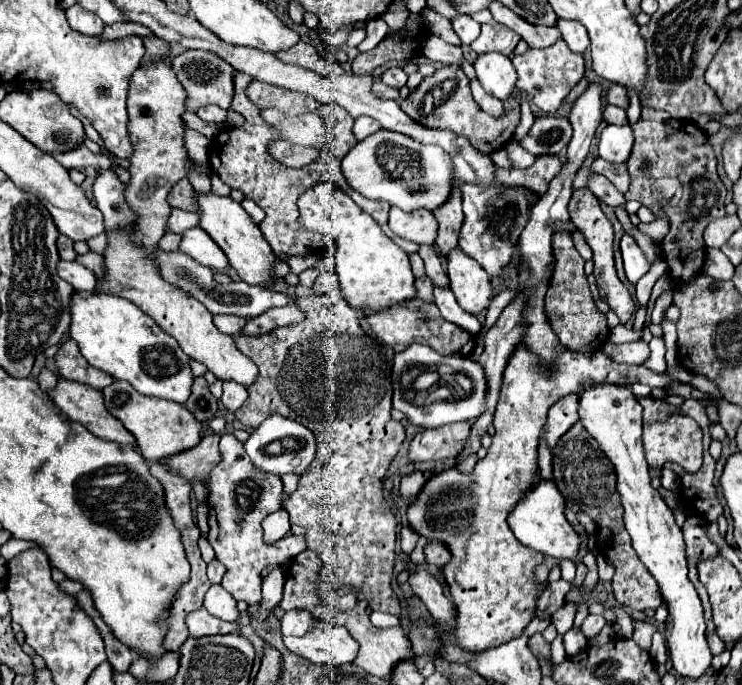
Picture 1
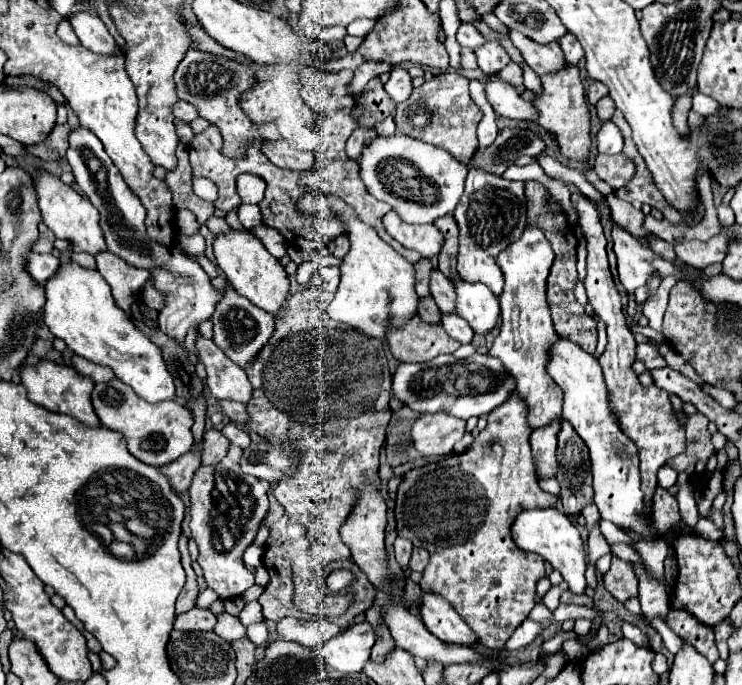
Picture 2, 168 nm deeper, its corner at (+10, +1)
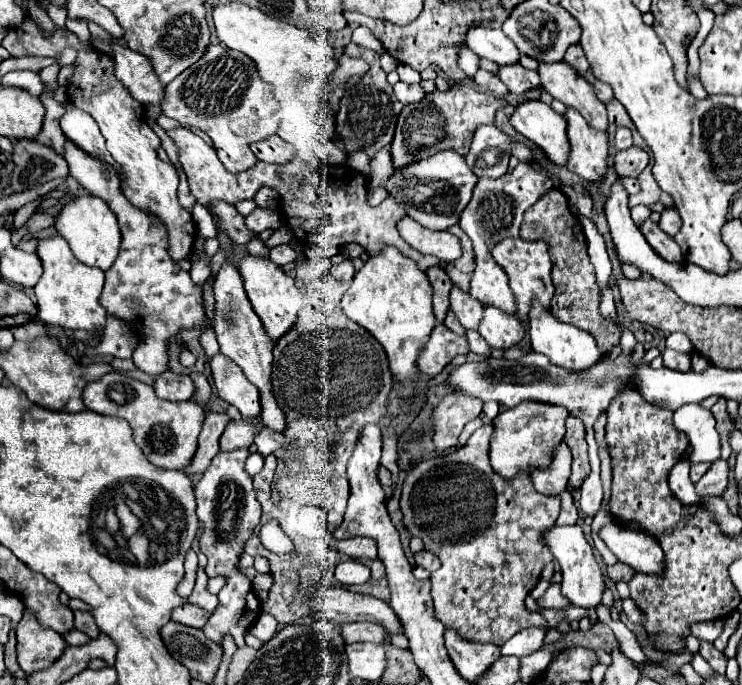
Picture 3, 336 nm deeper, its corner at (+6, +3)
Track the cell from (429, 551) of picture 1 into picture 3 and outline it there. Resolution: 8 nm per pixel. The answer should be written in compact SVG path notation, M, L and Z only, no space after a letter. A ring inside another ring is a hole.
M422 550L422 552L414 554L414 560L416 560L416 564L418 564L418 566L426 568L428 572L434 572L434 570L438 570L438 568L440 568L440 560L438 560L432 552L428 552L428 550Z

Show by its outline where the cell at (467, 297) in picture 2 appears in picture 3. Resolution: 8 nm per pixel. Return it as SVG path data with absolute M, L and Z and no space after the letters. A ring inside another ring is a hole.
M484 306L484 318L478 332L492 348L508 350L522 342L524 324L518 322L518 318L512 318L502 310L496 310L494 306Z

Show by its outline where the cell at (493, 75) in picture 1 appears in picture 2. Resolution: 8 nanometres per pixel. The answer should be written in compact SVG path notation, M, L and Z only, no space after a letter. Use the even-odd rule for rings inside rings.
M500 74L486 76L484 92L498 116L506 116L514 120L536 120L538 118L538 112L532 106L532 102L522 100L518 90L512 84L508 84L504 78L500 78Z

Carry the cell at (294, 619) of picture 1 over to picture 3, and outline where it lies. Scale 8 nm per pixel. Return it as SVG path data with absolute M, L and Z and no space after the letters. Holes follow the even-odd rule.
M352 622L352 624L344 624L342 628L344 628L342 634L348 644L352 644L352 642L384 642L388 636L384 626L374 624L374 622Z

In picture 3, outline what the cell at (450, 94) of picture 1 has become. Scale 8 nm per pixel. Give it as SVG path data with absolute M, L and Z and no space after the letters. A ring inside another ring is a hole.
M454 84L450 94L436 90L422 102L404 106L398 116L396 134L390 146L392 166L404 168L404 164L408 166L408 162L418 162L420 158L436 154L438 150L456 150L458 154L466 156L476 128L482 124L494 124L494 112L500 106L502 100L496 100L490 94L482 94L468 84Z

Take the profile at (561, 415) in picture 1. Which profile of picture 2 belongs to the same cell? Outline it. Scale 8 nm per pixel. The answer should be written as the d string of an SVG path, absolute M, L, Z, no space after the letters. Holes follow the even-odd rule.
M552 420L552 424L546 424L544 428L536 428L530 436L530 446L534 454L534 464L538 476L554 476L558 468L556 460L556 436L558 436L560 422Z

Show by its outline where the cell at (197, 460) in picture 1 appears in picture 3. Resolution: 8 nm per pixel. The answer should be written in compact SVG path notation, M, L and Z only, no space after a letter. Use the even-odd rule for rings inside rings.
M232 420L220 438L220 450L230 452L238 448L250 448L254 436L256 436L256 424L248 420L236 420L236 422Z

